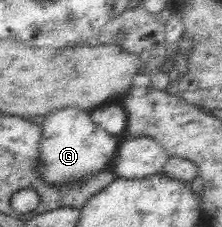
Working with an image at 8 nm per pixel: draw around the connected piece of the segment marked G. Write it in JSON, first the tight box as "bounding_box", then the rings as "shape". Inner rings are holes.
{"bounding_box":[39,107,120,186],"shape":[[[64,107],[50,113],[44,121],[44,135],[40,139],[39,173],[46,184],[70,183],[80,186],[90,175],[109,168],[112,158],[118,151],[120,137],[112,137],[107,131],[90,119],[90,113]]]}

